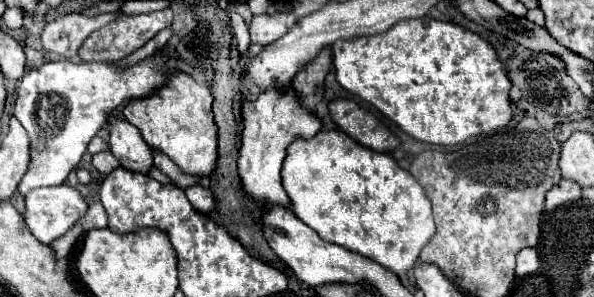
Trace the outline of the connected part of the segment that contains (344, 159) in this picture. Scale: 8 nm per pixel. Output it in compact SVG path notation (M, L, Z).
M321 130L311 140L297 140L287 152L281 174L283 186L291 198L291 210L303 224L313 228L327 242L379 262L399 278L407 276L407 272L415 266L421 248L433 238L435 224L431 204L421 184L413 180L413 174L403 170L389 154L359 146L341 130Z

